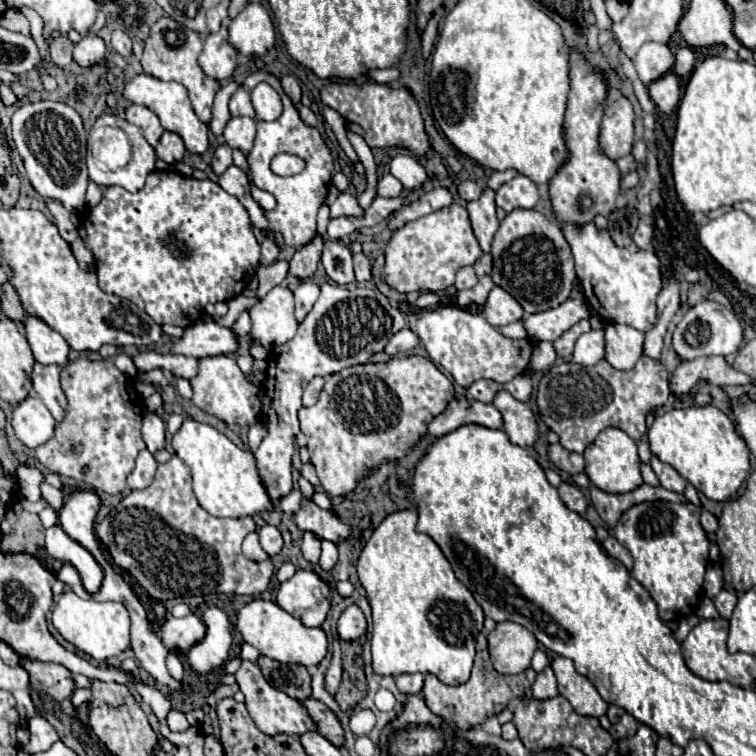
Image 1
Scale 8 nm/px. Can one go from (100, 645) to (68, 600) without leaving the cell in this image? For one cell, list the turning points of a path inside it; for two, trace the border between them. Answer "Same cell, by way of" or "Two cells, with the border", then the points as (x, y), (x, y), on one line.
Same cell, by way of (93, 631)

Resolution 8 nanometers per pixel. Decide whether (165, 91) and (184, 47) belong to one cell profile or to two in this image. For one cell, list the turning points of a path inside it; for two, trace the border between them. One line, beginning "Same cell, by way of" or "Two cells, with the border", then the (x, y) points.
Two cells, with the border (143, 72), (159, 80), (175, 81), (183, 85), (189, 93), (192, 109), (199, 117), (199, 120), (210, 125)

